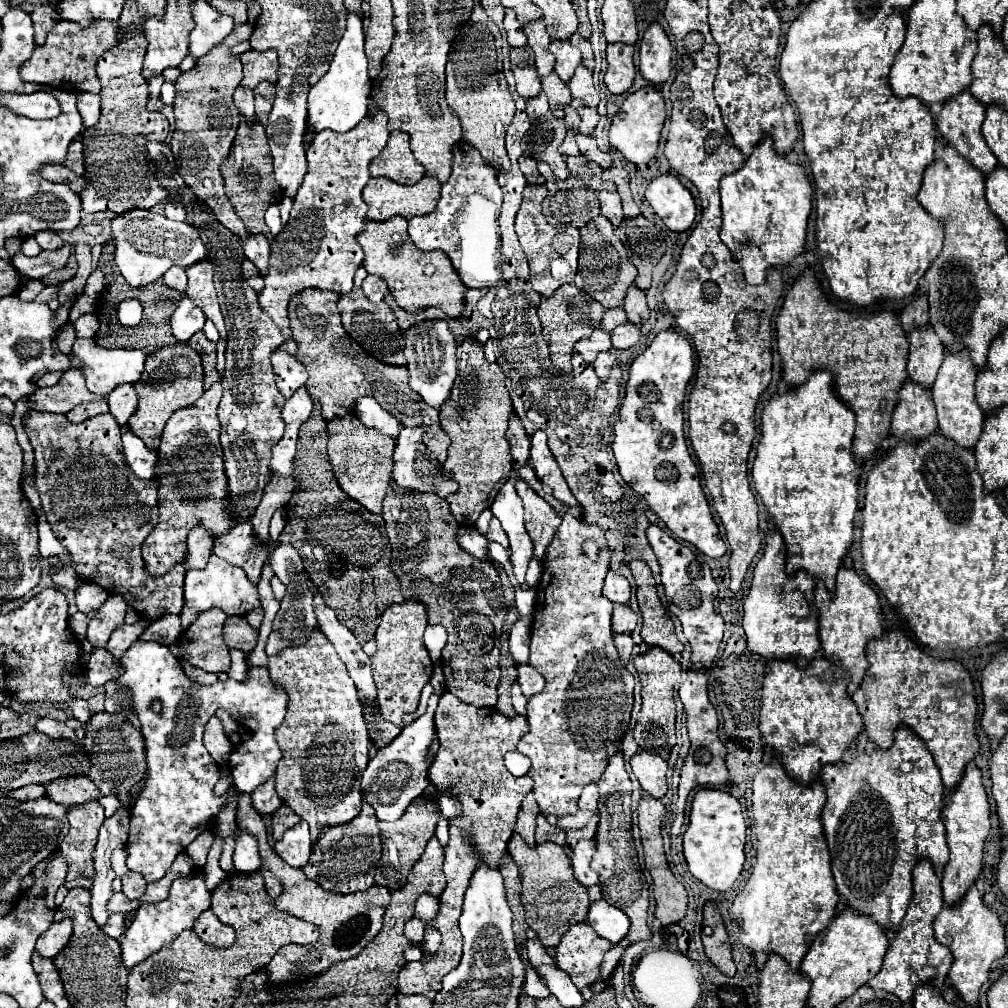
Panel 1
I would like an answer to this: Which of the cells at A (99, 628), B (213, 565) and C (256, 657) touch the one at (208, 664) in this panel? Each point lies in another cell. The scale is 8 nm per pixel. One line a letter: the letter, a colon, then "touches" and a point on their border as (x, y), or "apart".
A: apart
B: touches (206, 610)
C: apart

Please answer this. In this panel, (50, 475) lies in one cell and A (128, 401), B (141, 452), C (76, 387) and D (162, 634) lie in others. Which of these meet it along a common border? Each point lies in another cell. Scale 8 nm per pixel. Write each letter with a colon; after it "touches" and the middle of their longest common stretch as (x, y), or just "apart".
A: touches (115, 419)
B: touches (127, 463)
C: touches (48, 411)
D: touches (161, 616)

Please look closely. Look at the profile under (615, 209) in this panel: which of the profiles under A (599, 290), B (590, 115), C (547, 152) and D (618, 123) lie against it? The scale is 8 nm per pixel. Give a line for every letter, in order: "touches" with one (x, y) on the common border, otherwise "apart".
A: touches (608, 219)
B: apart
C: apart
D: apart

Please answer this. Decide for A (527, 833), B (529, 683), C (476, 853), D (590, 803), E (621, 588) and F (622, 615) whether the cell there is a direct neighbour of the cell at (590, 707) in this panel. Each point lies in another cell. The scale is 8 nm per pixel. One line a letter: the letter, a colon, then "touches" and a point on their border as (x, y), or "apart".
A: touches (536, 802)
B: touches (541, 676)
C: touches (524, 734)
D: touches (581, 793)
E: touches (602, 586)
F: touches (611, 619)

